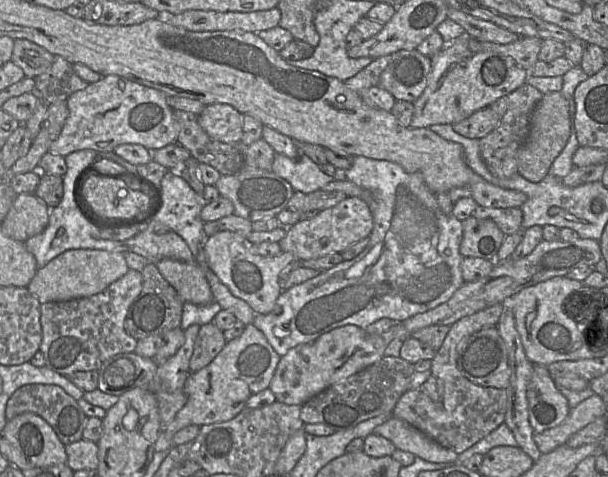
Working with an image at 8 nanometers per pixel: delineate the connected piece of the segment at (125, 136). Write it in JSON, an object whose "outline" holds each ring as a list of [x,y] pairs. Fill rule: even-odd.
{"outline":[[[118,75],[104,76],[66,99],[69,114],[49,151],[65,157],[84,149],[111,152],[121,144],[140,144],[147,150],[157,150],[177,143],[178,124],[166,99],[163,92],[154,88]]]}

